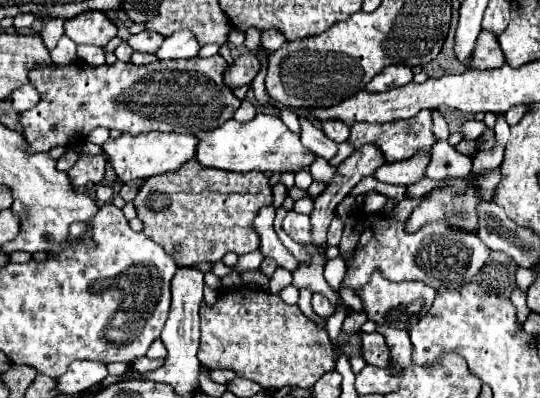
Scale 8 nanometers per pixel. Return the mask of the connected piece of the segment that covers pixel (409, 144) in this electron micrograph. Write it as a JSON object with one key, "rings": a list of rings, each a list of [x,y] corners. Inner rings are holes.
{"rings":[[[419,112],[409,120],[393,120],[387,124],[355,122],[351,127],[349,142],[353,144],[355,150],[363,148],[365,144],[375,144],[387,162],[401,162],[401,160],[409,160],[415,152],[431,152],[433,144],[437,142],[431,128],[433,128],[431,112]]]}

